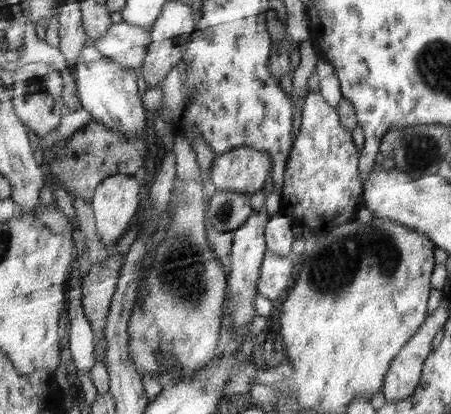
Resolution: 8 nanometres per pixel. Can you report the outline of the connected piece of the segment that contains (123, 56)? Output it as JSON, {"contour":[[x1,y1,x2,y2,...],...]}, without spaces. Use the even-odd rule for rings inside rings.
{"contour":[[122,20,114,23,104,36,94,39,102,55,120,63,122,67,140,70,149,55,152,28,138,27]]}

